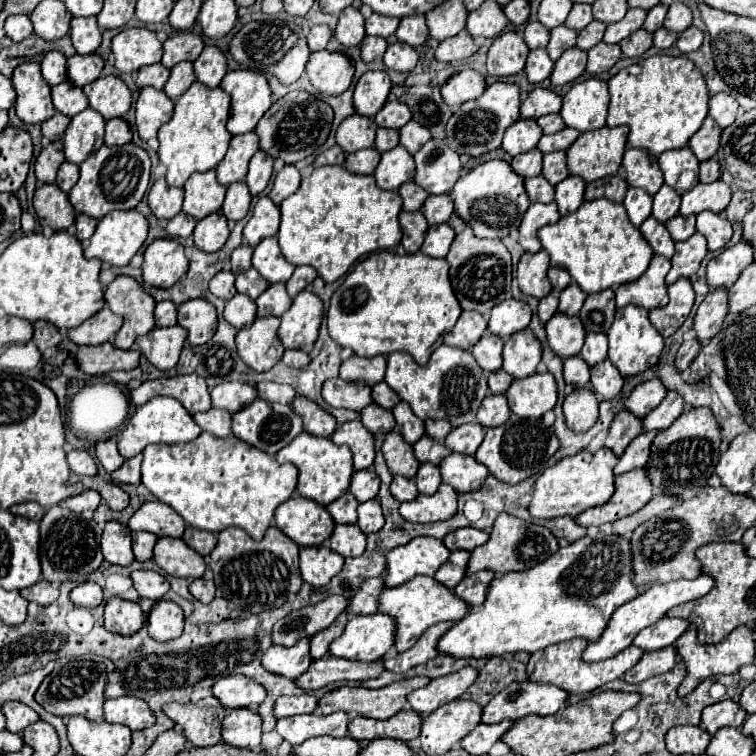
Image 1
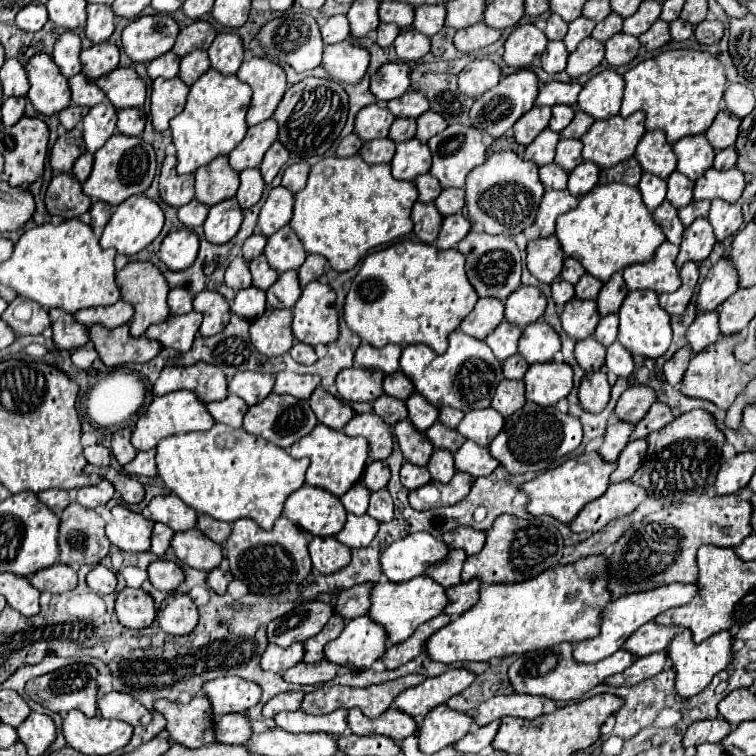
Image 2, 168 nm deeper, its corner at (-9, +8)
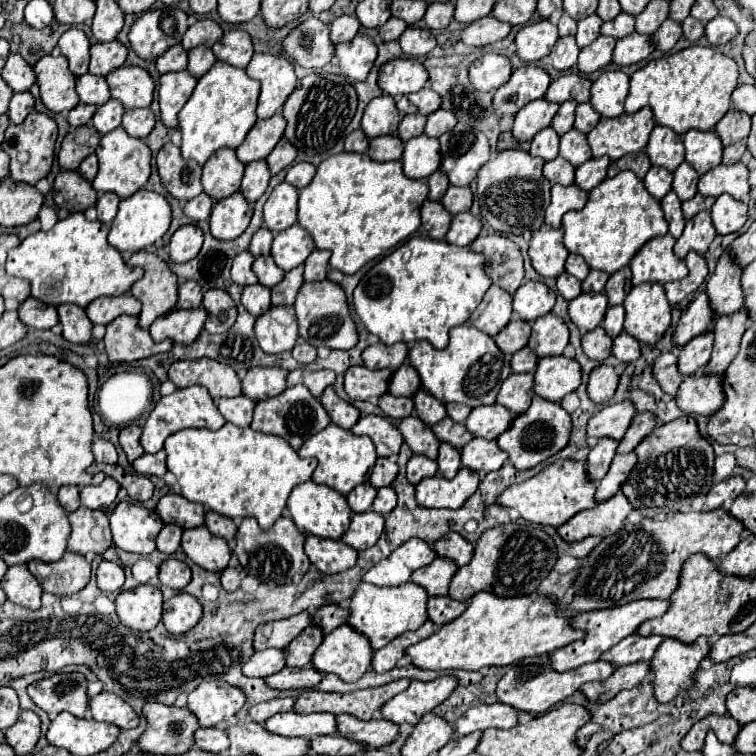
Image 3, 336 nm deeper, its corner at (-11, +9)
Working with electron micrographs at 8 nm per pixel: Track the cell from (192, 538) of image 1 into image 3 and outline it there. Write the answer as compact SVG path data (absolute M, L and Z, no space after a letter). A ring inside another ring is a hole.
M207 511L205 513L205 527L213 535L223 537L227 541L231 541L235 537L235 533L237 533L237 523L233 519L229 519L229 517L223 517L223 515L215 513L215 511Z

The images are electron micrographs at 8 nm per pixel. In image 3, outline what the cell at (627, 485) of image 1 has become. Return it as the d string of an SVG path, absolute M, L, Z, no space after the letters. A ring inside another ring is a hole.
M617 493L609 501L599 503L583 513L577 513L571 521L557 527L557 533L567 543L581 541L589 535L599 535L599 537L615 535L629 513L631 513L631 503L623 493Z

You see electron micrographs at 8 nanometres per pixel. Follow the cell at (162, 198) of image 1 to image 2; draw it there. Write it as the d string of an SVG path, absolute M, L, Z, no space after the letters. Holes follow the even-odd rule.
M169 156L163 160L161 176L159 176L159 194L165 204L179 208L193 200L195 178L193 174L177 174L175 164L177 164L175 156Z

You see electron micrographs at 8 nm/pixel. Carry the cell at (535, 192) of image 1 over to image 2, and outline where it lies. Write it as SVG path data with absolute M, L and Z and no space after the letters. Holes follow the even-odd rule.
M555 162L547 166L539 166L539 178L545 190L565 190L567 188L567 172L563 172Z

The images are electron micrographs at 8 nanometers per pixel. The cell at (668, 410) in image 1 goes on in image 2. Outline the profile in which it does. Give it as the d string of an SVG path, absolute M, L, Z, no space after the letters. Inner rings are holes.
M655 402L651 406L651 410L645 414L645 418L641 422L637 422L631 440L637 438L647 438L651 432L661 430L665 424L669 424L673 420L673 410L669 410L669 406L665 406L663 402Z

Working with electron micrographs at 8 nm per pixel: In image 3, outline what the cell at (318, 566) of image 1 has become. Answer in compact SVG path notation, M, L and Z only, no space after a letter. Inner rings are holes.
M313 535L305 539L305 553L321 573L339 573L353 567L357 561L357 551L343 541L321 539Z

